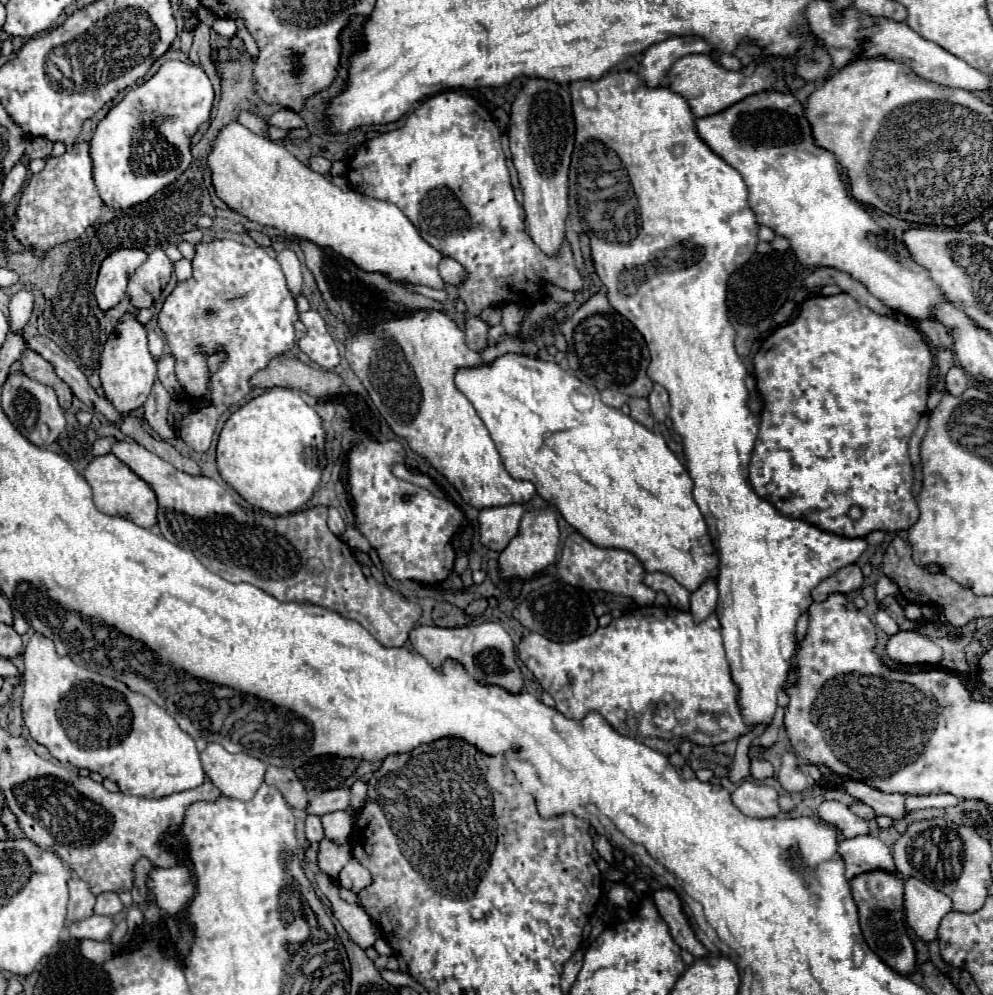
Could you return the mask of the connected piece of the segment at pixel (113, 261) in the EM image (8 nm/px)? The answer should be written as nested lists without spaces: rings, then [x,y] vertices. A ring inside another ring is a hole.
[[[120,248],[100,264],[94,296],[102,310],[116,306],[126,296],[126,284],[132,272],[146,260],[142,248]]]

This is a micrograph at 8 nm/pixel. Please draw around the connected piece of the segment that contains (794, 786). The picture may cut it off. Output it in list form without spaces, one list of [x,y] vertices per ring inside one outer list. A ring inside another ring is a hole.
[[[792,752],[784,754],[784,758],[782,758],[782,768],[778,772],[778,782],[788,792],[804,792],[806,788],[812,788],[816,784],[810,776],[802,774],[798,770],[798,760]]]

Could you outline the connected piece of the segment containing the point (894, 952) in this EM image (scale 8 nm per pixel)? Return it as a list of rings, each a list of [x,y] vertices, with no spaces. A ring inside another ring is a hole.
[[[870,870],[864,874],[858,874],[850,880],[852,896],[858,906],[860,914],[860,928],[862,934],[868,942],[868,946],[896,972],[900,974],[910,974],[914,972],[914,946],[912,940],[906,934],[904,926],[904,882],[896,872],[886,872],[886,870]]]

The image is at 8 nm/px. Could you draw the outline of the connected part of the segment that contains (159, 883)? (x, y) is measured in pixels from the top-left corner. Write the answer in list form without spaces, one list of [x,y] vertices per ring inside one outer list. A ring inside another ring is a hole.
[[[188,866],[154,868],[148,874],[148,890],[166,914],[178,914],[194,896],[194,882]]]

